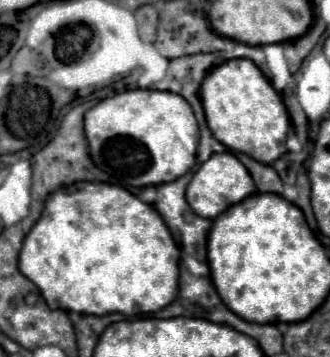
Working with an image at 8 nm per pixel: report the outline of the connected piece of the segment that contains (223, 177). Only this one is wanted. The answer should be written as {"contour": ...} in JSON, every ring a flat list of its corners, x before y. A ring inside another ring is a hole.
{"contour":[[223,152,223,154,213,154,193,174,193,178,187,186,187,202,195,214,199,214,201,218,213,220,223,210,227,210,231,204,237,204,239,200,247,198,253,192,255,192,255,184,251,180,251,174,247,172,247,168,243,168,243,164,231,152]]}

